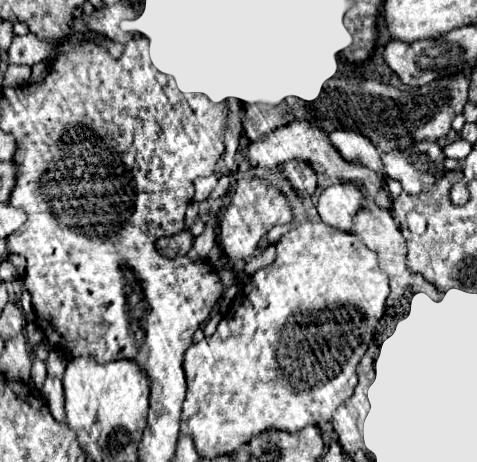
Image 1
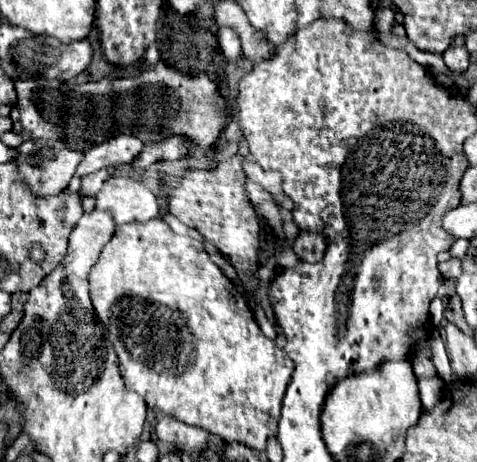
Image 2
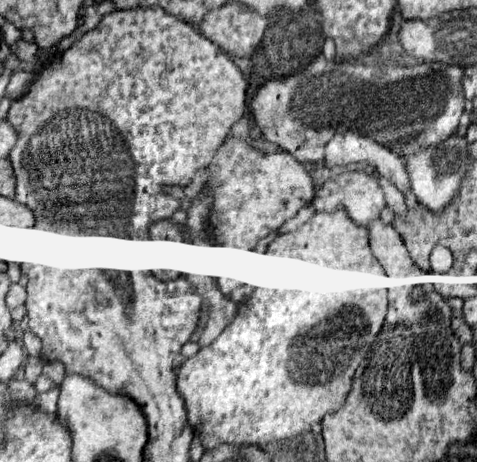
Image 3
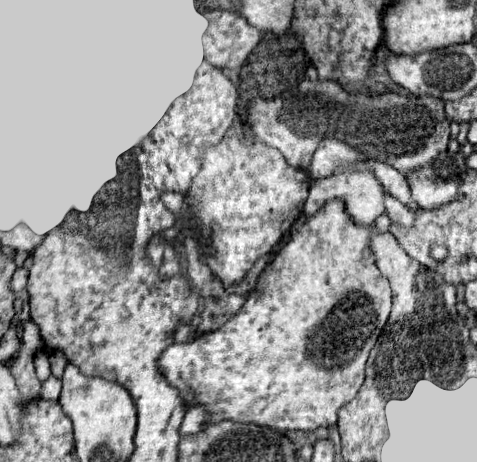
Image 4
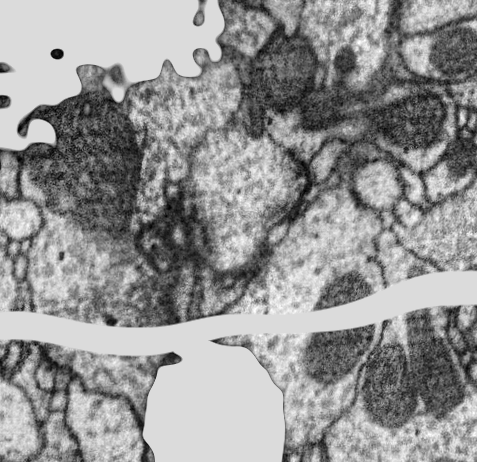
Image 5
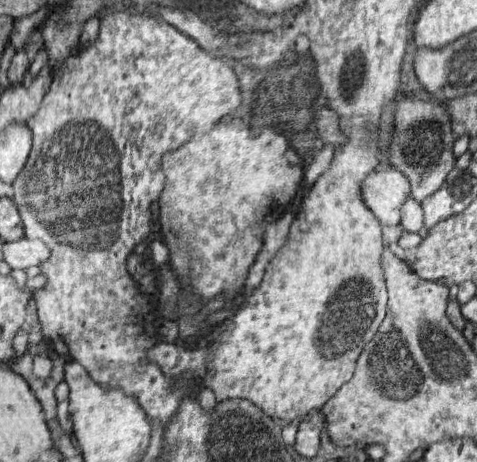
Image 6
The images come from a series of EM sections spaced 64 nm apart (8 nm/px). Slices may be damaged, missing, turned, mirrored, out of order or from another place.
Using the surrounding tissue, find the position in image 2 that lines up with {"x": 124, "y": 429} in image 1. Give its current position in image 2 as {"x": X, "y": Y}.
{"x": 346, "y": 437}

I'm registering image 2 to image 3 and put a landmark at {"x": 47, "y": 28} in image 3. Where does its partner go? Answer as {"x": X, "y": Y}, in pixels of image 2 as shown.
{"x": 434, "y": 40}

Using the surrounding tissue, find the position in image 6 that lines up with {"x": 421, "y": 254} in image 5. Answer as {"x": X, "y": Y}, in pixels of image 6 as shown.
{"x": 416, "y": 268}

